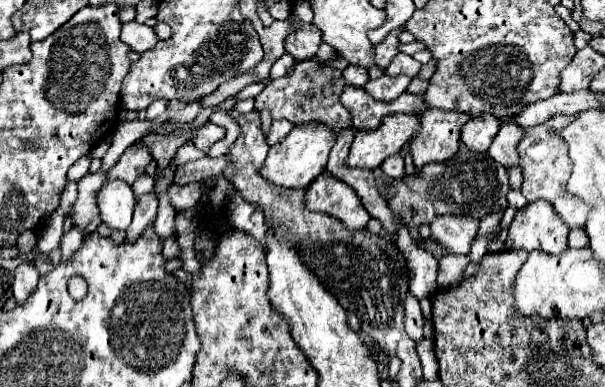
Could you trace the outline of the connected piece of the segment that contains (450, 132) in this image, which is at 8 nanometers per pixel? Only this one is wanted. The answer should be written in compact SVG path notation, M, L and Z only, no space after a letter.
M428 108L420 116L420 132L410 140L416 170L428 162L444 162L458 152L460 128L470 120L464 112Z

